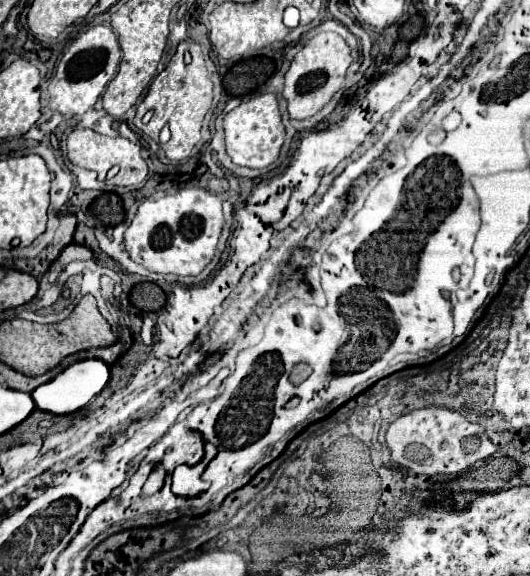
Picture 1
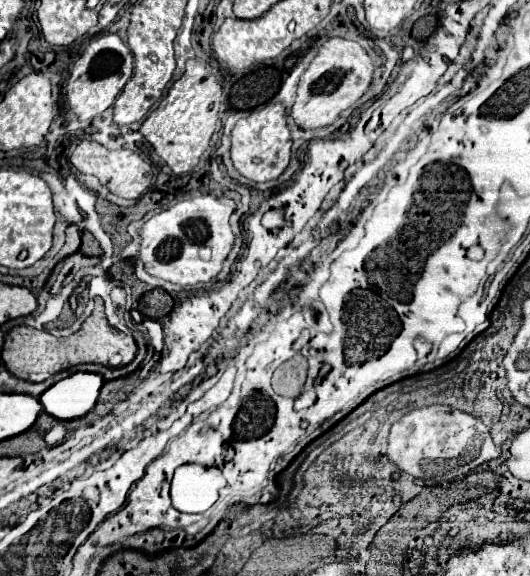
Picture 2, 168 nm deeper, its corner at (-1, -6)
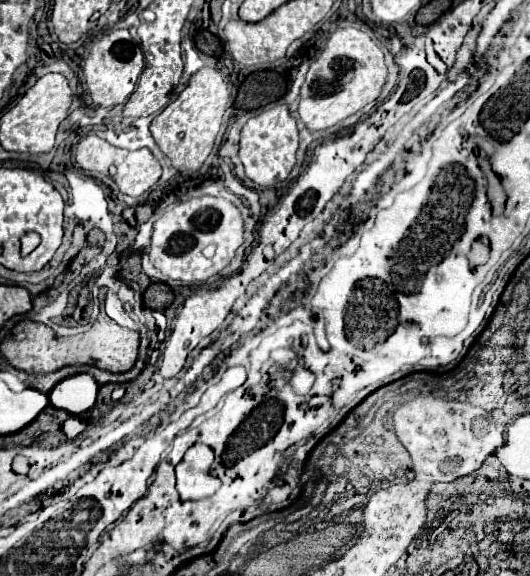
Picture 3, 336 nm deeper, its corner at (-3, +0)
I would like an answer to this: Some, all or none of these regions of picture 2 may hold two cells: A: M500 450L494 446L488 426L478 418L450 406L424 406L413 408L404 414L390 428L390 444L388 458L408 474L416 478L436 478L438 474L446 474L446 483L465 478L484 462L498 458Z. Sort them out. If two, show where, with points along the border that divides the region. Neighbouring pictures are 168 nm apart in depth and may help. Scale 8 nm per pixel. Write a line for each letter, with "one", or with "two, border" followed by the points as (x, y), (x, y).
A: one

